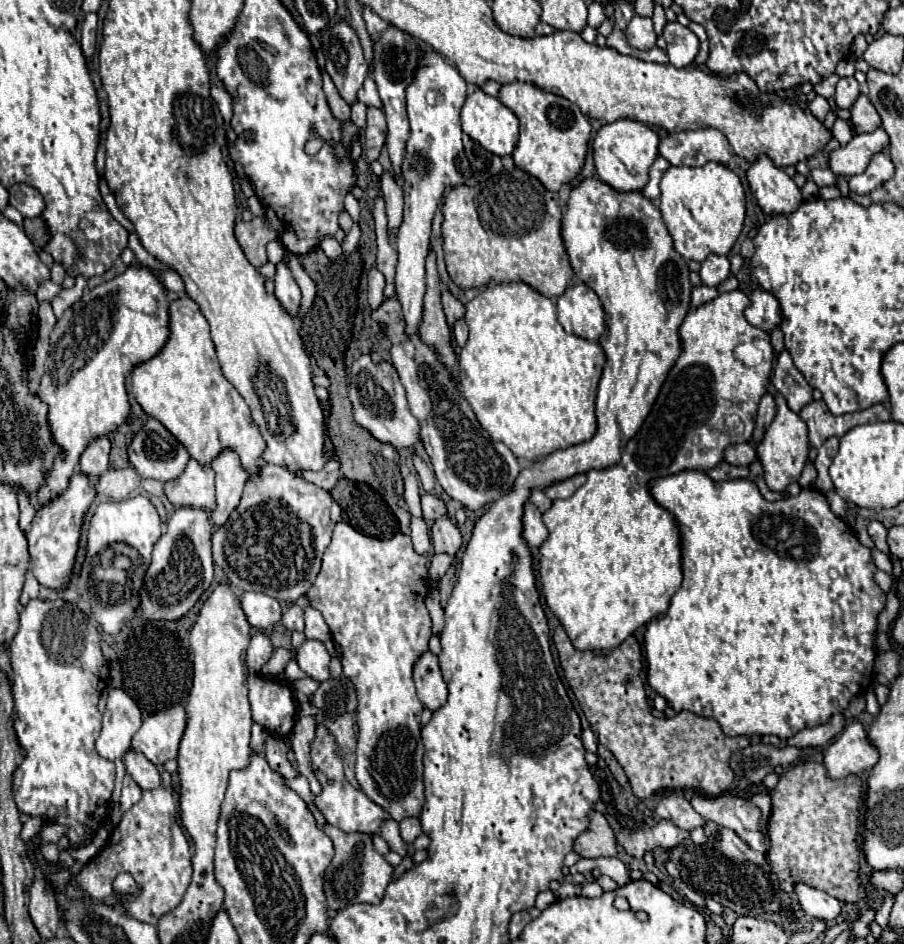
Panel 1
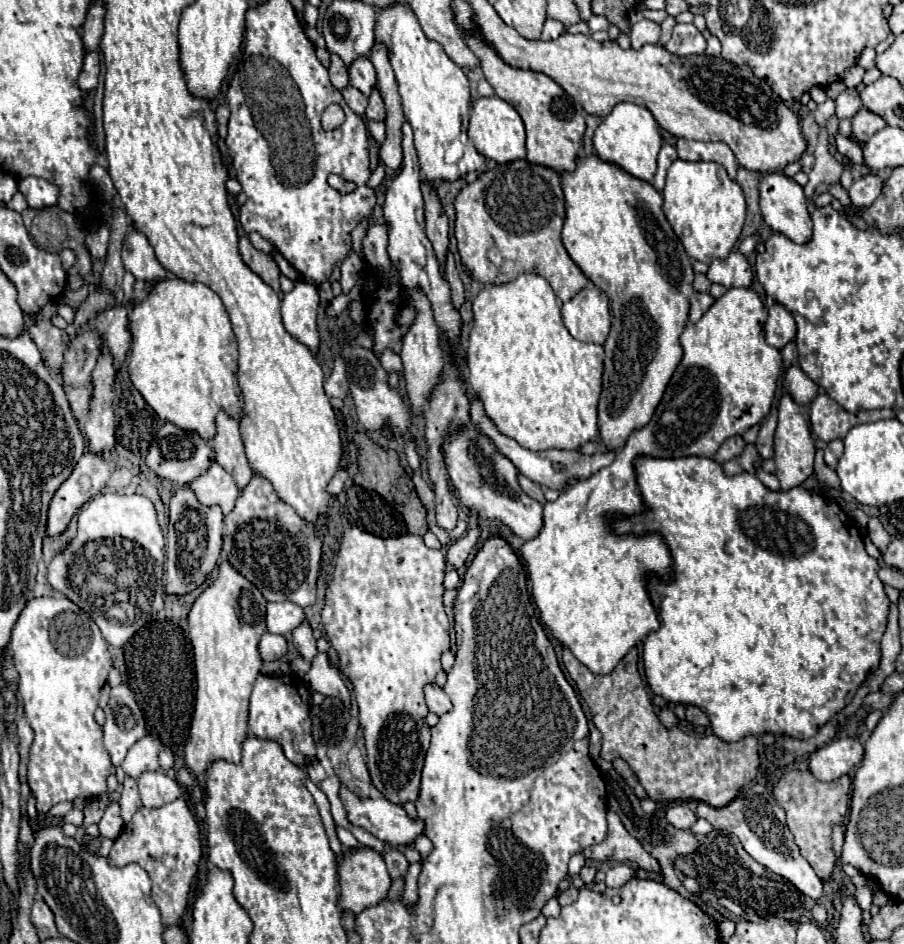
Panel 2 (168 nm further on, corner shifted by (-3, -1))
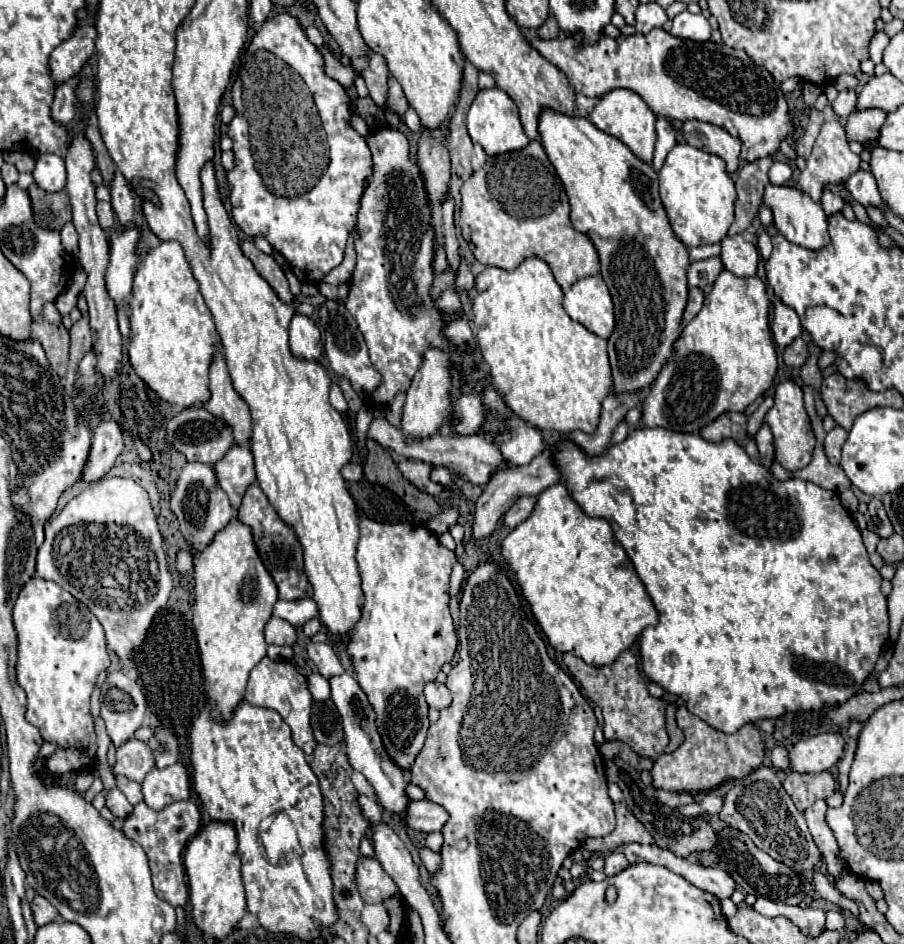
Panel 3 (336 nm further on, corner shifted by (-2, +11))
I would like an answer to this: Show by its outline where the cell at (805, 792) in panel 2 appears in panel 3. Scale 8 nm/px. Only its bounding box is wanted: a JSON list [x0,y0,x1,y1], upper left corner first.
[783,770,837,812]

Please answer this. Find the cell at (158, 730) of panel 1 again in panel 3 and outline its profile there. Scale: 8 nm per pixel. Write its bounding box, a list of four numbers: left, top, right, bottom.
[113,740,155,782]

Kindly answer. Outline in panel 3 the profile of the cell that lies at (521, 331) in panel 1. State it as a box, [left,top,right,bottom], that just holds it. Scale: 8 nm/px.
[473,258,611,432]

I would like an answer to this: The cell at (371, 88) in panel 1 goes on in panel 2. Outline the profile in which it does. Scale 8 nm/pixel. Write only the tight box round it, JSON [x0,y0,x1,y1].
[348,56,376,96]

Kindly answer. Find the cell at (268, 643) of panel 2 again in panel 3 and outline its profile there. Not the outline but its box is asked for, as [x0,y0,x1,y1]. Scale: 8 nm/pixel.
[265,618,297,646]

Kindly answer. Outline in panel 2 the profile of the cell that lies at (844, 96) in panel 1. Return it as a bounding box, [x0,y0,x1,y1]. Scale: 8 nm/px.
[836,88,862,120]

